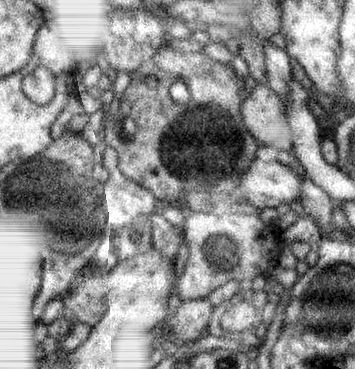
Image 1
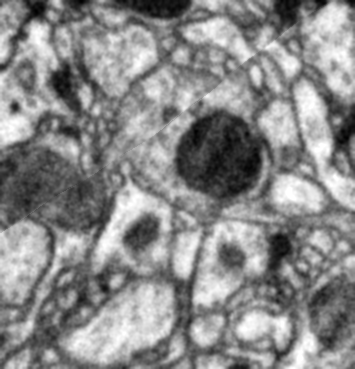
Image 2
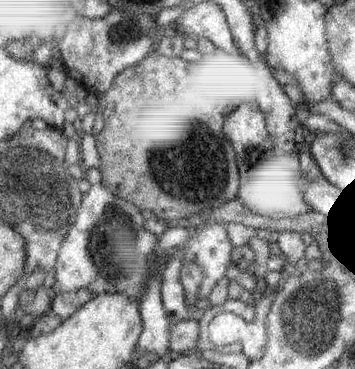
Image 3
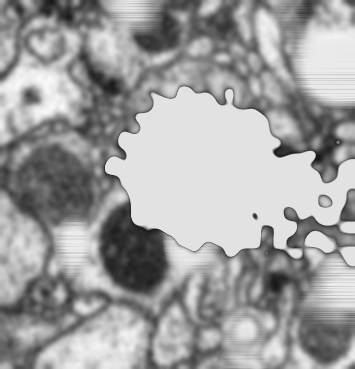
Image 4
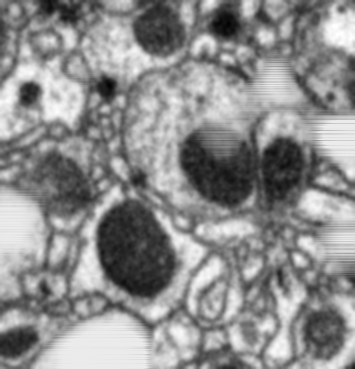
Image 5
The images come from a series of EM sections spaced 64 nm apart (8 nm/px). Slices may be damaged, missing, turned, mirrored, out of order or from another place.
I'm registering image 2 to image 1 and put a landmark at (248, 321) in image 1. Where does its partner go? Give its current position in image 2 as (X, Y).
(260, 329)

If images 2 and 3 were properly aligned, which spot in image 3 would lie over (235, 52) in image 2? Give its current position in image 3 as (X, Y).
(219, 42)

